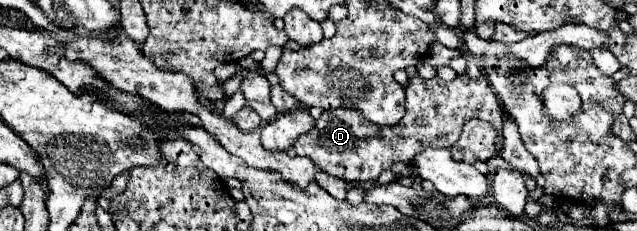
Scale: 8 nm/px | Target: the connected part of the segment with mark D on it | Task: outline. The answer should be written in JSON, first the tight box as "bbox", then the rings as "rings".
{"bbox":[295,74,503,182],"rings":[[[463,74],[457,76],[453,82],[445,82],[441,78],[425,80],[421,76],[413,76],[403,88],[407,94],[407,112],[399,124],[377,126],[349,108],[325,110],[315,128],[297,140],[295,152],[299,156],[307,156],[331,176],[337,176],[345,182],[361,182],[377,180],[379,174],[387,170],[393,162],[411,162],[413,156],[423,152],[425,148],[451,148],[459,140],[463,124],[467,120],[487,120],[497,130],[501,130],[503,126],[499,100],[485,76],[469,78],[467,74]]]}

